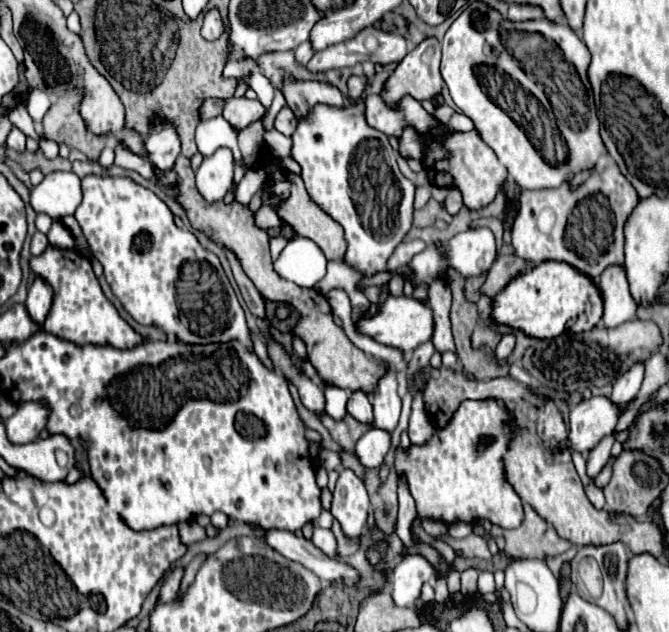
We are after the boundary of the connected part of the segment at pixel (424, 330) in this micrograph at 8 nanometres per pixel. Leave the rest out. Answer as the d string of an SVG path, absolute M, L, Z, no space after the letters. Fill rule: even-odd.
M388 297L388 301L382 305L380 313L376 313L372 319L360 319L356 323L356 329L360 333L370 335L372 339L376 339L382 345L390 345L390 347L398 347L404 353L412 353L418 345L432 341L434 335L434 311L430 305L416 301L412 297Z

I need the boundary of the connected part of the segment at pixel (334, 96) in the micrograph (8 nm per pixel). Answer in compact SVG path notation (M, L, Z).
M288 81L288 85L282 89L282 95L296 117L304 117L316 103L336 107L344 105L342 93L336 87L320 81Z

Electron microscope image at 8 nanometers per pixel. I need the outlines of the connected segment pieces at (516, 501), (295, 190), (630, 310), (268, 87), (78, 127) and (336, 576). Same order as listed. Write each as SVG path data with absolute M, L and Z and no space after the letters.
M462 401L452 421L446 427L434 429L434 435L422 445L410 445L408 449L398 447L394 469L398 479L406 477L410 495L416 501L418 519L432 519L452 525L458 521L476 523L478 519L486 519L492 525L502 529L516 529L524 521L524 505L520 495L504 481L504 449L508 449L508 433L512 433L512 425L508 425L508 409L498 401Z
M288 173L288 181L292 181L292 193L288 201L280 201L280 209L276 209L278 217L286 221L298 235L312 239L328 261L342 259L346 251L342 227L332 221L316 203L310 201L298 175Z
M608 265L600 275L598 287L604 297L604 317L606 327L618 327L636 317L636 303L628 291L628 279L622 265Z
M258 65L254 68L248 85L256 91L256 95L258 95L258 97L262 97L260 101L262 101L262 105L268 109L268 107L271 106L272 97L274 97L274 87L272 87L272 83L262 75Z
M68 91L66 101L56 101L44 117L44 135L56 143L66 143L68 147L80 149L88 159L98 161L106 135L96 137L84 129L84 119L80 119L80 91Z
M266 529L262 539L266 545L282 553L286 559L302 563L306 569L310 569L314 575L328 583L342 579L344 583L354 583L358 579L358 573L352 567L326 557L318 547L312 545L312 541L298 537L296 533L284 529Z

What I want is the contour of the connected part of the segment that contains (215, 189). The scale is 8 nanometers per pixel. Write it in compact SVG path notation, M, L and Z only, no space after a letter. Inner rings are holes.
M220 147L214 155L206 157L196 171L196 187L206 201L214 203L224 199L234 181L234 159L232 151Z

